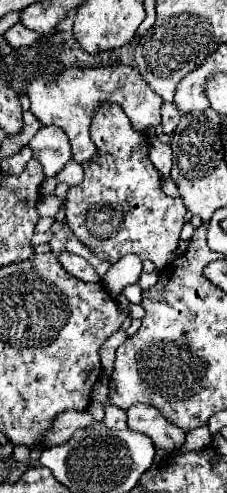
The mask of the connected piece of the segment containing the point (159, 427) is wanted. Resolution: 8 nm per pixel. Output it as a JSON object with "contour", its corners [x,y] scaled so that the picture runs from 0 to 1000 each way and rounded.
{"contour":[[[590,819],[555,832],[555,840],[564,840],[564,868],[590,876],[652,880],[678,892],[687,909],[775,917],[819,892],[819,876],[740,856],[705,840],[705,832],[670,828],[661,819]]]}

